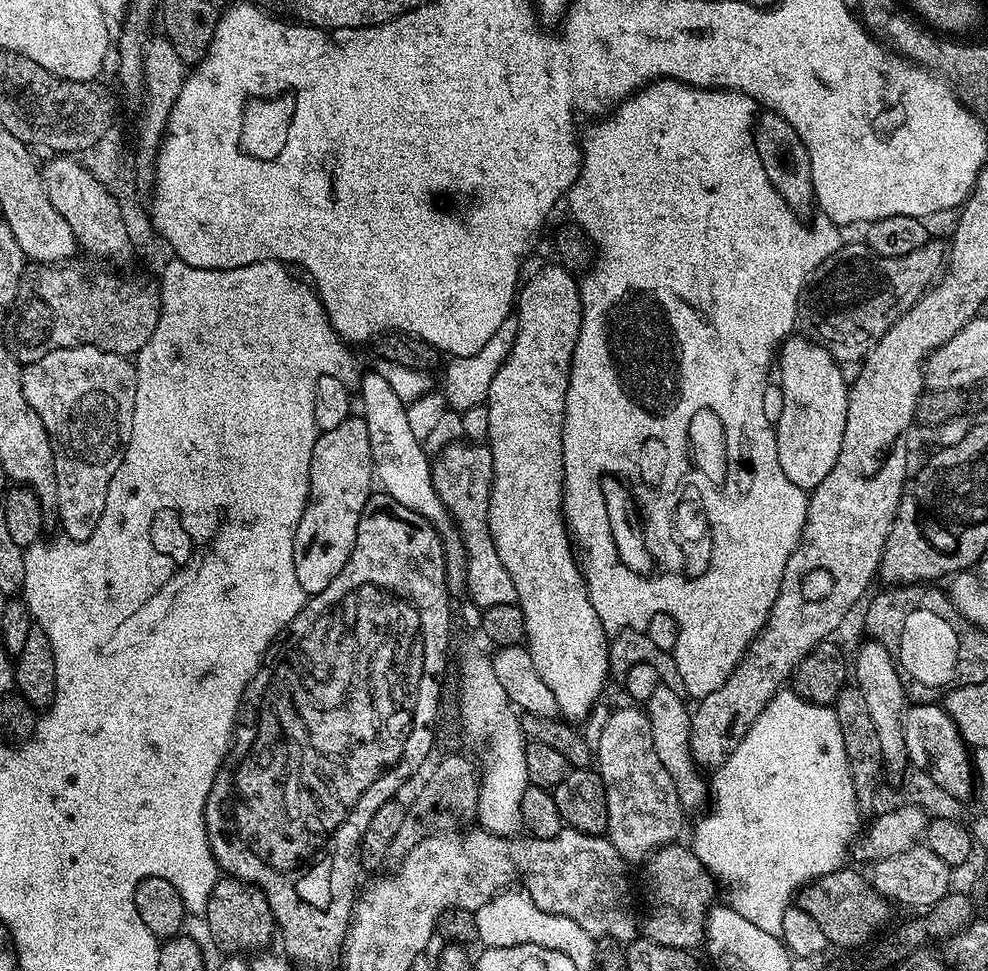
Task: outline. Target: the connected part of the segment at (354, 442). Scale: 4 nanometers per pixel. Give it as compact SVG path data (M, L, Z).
M350 414L339 426L334 426L334 430L326 430L317 435L314 454L310 458L308 504L304 507L304 513L298 522L298 530L294 534L294 576L298 578L298 586L302 586L305 597L311 598L326 590L326 586L330 586L330 582L338 578L338 570L346 566L354 550L354 538L358 534L358 522L362 518L362 510L373 492L374 473L370 454L370 434L366 434L363 415Z

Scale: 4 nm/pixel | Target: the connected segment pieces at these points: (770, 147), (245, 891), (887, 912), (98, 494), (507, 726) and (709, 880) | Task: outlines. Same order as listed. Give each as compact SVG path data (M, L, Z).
M764 110L756 117L756 123L752 129L754 146L758 158L762 162L762 170L766 170L766 178L770 178L770 186L778 190L778 194L797 214L813 211L816 195L814 194L814 182L812 181L812 171L810 170L810 154L798 138L798 130L786 122L776 112Z
M230 875L217 880L202 916L208 919L208 932L224 954L259 953L269 947L267 944L271 942L272 935L275 937L278 932L270 902L266 902L262 890Z
M849 866L838 868L833 873L805 884L799 889L799 898L798 907L806 910L806 914L810 914L814 922L818 922L818 927L822 929L822 934L826 934L829 945L836 947L837 944L840 948L858 948L866 940L871 941L877 934L883 933L889 927L888 919L894 909L888 900L870 886L865 877L863 880Z
M87 344L73 348L59 348L42 358L25 363L20 377L22 378L22 394L26 394L26 402L30 402L30 406L34 406L34 414L38 414L38 418L42 418L42 426L46 426L46 434L50 438L54 450L54 474L58 478L58 506L56 511L58 521L60 520L61 526L64 527L63 535L69 540L88 540L90 534L94 534L94 530L98 526L98 518L102 518L102 510L106 506L106 494L110 490L110 478L114 478L114 470L118 470L126 446L130 442L130 430L134 422L134 394L136 393L135 363L129 357L119 356L106 350L98 350L93 344Z
M468 652L460 660L460 672L464 677L460 680L460 720L464 723L464 732L472 740L488 740L484 744L484 753L478 757L482 771L479 773L480 793L478 794L477 812L479 827L495 836L515 837L524 827L522 822L522 794L528 789L526 774L526 737L520 729L520 721L514 715L513 705L508 699L506 690L502 690L502 682L498 682L494 674L491 655L483 656L480 652Z
M673 842L660 848L643 865L644 900L648 909L642 912L642 932L647 939L658 942L658 946L696 950L705 943L705 924L716 900L718 884L691 847L680 843Z

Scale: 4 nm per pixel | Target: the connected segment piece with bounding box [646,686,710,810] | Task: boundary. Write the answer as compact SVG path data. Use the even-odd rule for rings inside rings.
M660 686L654 690L654 694L650 695L647 700L646 711L654 738L654 754L658 754L662 766L666 766L666 774L670 774L674 778L674 786L678 790L678 798L682 802L682 806L686 810L692 810L692 808L702 807L705 803L704 808L710 800L710 784L700 765L696 763L696 759L692 756L690 750L692 713L689 705L684 705L685 697L679 691L677 692L672 688Z

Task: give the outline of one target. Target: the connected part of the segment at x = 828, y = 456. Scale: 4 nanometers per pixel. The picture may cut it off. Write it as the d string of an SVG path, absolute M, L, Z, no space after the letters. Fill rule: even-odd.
M793 335L783 341L778 349L782 416L774 425L782 474L786 474L794 486L805 490L817 488L822 478L834 470L834 462L838 462L838 450L842 450L842 434L846 430L850 387L849 381L844 381L845 369L827 348L815 339L808 339L812 338Z

